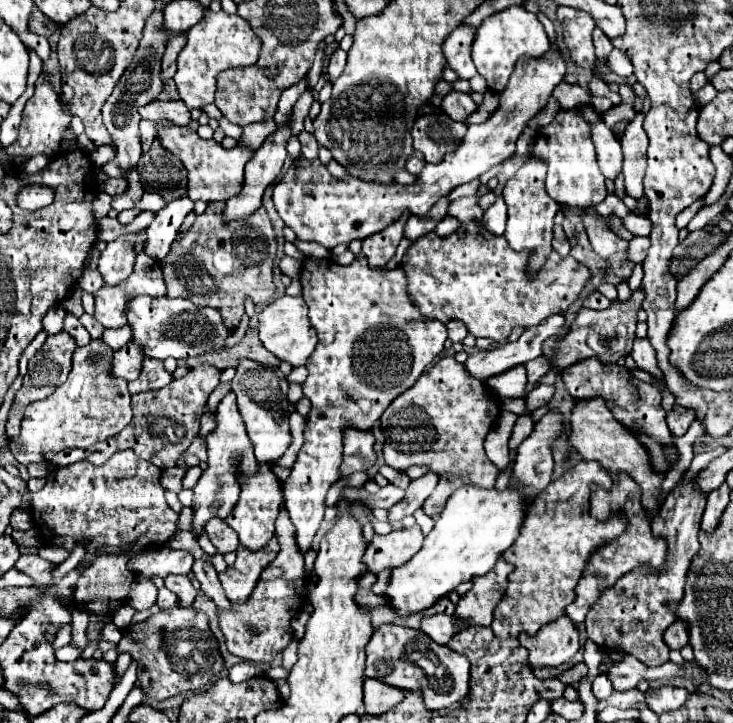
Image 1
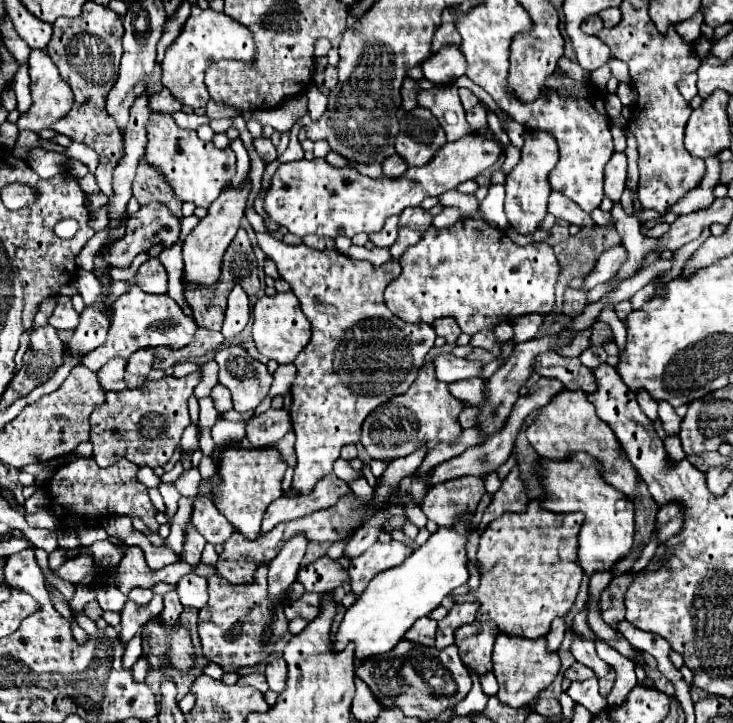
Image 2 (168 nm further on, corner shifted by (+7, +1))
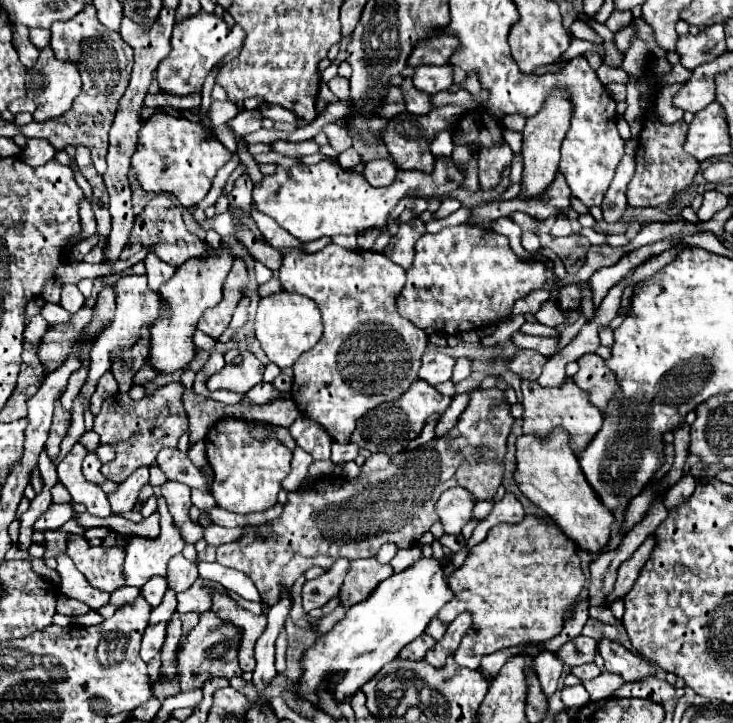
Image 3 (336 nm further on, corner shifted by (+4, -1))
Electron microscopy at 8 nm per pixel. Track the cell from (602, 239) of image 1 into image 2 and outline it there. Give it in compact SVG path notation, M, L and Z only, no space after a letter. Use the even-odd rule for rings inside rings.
M553 192L549 196L549 204L547 204L547 212L551 212L555 218L565 220L569 224L577 224L577 226L593 226L593 220L587 212L583 212L579 206L575 206L575 202L571 202L569 198L565 198L559 192Z

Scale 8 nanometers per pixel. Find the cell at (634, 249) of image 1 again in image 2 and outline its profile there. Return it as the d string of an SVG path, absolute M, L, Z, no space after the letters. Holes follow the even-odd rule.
M621 244L609 248L607 252L603 252L603 254L597 258L591 274L585 278L585 290L591 290L593 286L615 278L617 270L619 270L621 264L625 262L625 256L627 256L627 254L625 254L625 248L623 248Z

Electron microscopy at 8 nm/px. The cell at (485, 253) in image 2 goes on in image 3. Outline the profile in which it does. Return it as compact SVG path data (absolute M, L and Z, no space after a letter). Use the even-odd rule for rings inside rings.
M456 226L444 228L438 234L424 234L416 242L416 256L406 272L408 282L396 298L396 310L400 316L410 320L414 326L438 332L468 332L480 326L510 318L512 308L520 298L546 284L546 266L538 260L522 260L508 246L508 238L484 226Z

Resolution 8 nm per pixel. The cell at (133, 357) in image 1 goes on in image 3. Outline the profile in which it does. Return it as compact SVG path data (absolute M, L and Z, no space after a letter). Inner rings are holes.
M106 372L106 376L102 376L102 380L98 382L98 388L94 392L94 400L92 400L92 412L100 410L100 402L106 400L108 396L114 396L118 392L118 382L114 378L112 372Z

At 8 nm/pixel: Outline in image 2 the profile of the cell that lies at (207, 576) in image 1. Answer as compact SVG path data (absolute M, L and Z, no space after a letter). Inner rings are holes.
M187 526L187 534L185 534L185 542L183 542L183 550L181 550L181 560L197 566L201 562L201 552L205 546L205 538L195 530L195 526Z

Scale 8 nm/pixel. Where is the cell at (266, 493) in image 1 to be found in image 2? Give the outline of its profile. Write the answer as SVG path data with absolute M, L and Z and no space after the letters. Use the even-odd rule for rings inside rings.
M231 442L221 448L219 460L219 490L215 492L215 504L219 512L237 528L245 538L255 540L259 536L261 520L267 506L283 496L281 480L287 470L283 456L277 448L243 448Z

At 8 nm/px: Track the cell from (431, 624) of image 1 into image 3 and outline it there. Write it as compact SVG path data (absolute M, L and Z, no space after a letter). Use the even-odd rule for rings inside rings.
M428 634L418 636L418 640L412 640L410 644L406 644L406 648L402 648L400 656L402 658L410 658L410 660L420 660L426 656L426 652L436 644L436 640Z

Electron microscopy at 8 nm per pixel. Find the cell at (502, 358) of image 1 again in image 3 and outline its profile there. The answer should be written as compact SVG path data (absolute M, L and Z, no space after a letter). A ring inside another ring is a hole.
M426 352L422 356L422 368L418 376L426 380L428 384L436 386L442 382L448 382L452 378L452 370L456 366L456 360L452 356L446 356L442 352Z

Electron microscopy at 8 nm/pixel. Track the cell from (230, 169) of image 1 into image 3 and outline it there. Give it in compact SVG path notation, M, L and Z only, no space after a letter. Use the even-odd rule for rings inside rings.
M154 114L142 124L140 146L132 156L132 170L144 190L170 192L182 206L192 208L208 194L212 178L230 158L232 152L210 130L204 130L204 126L170 114Z

